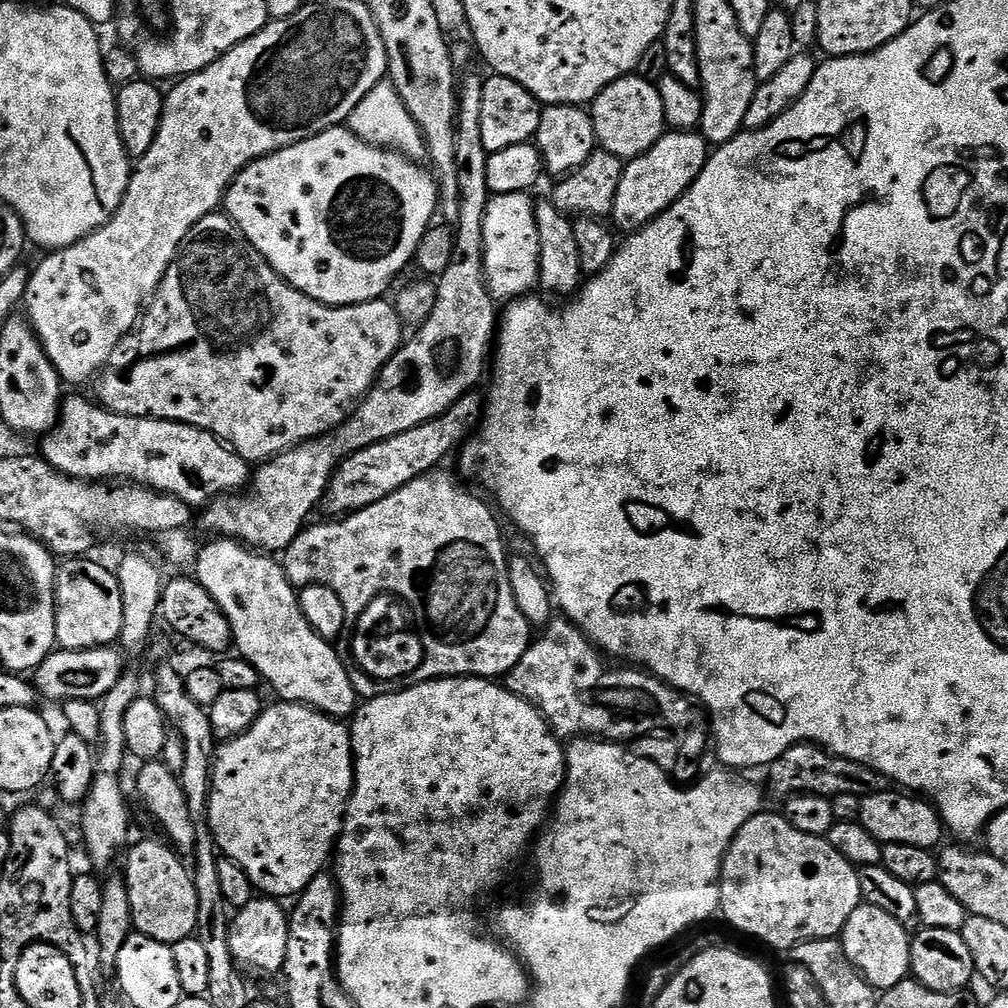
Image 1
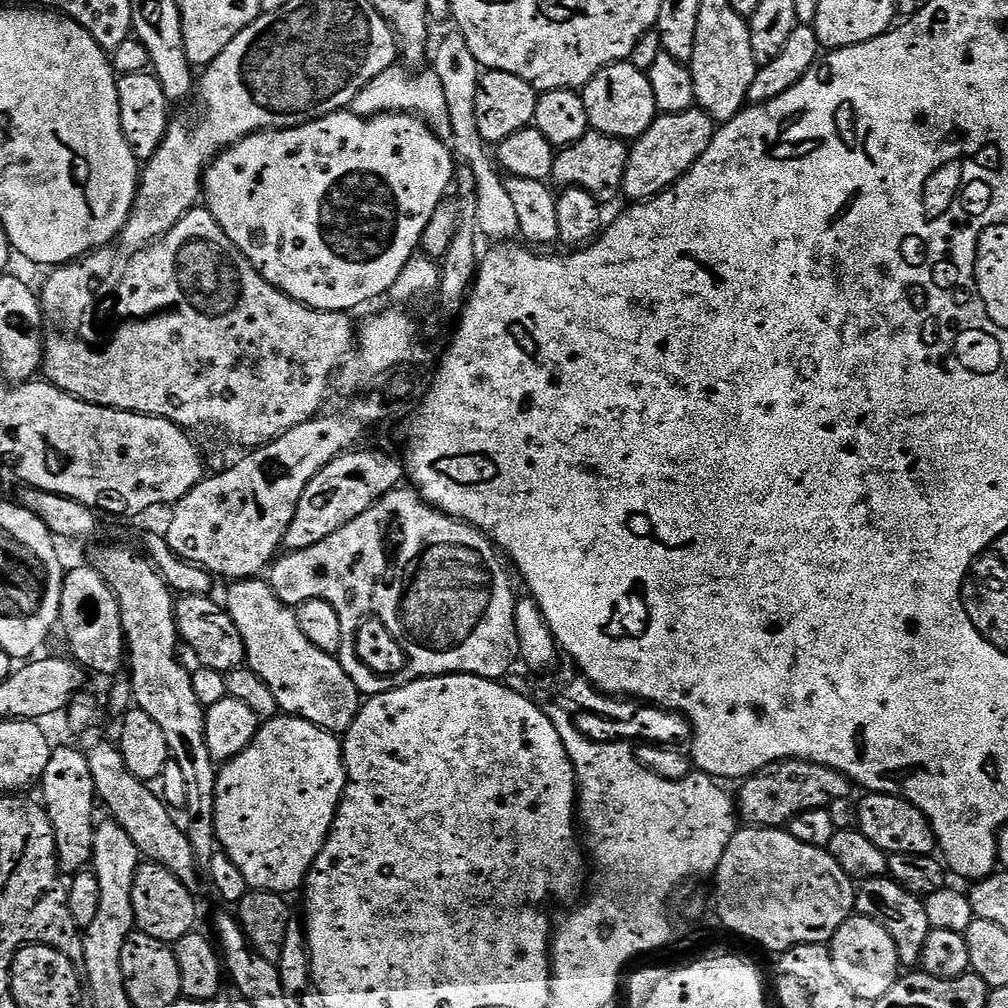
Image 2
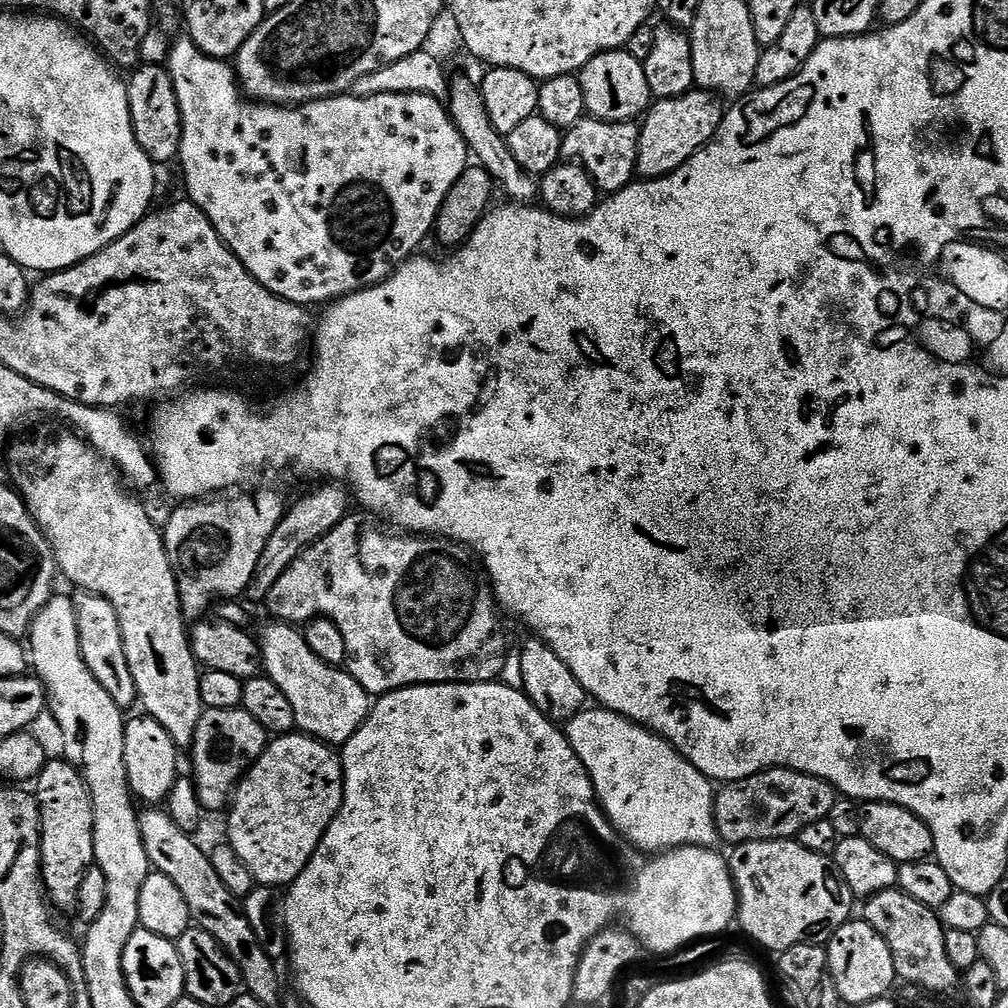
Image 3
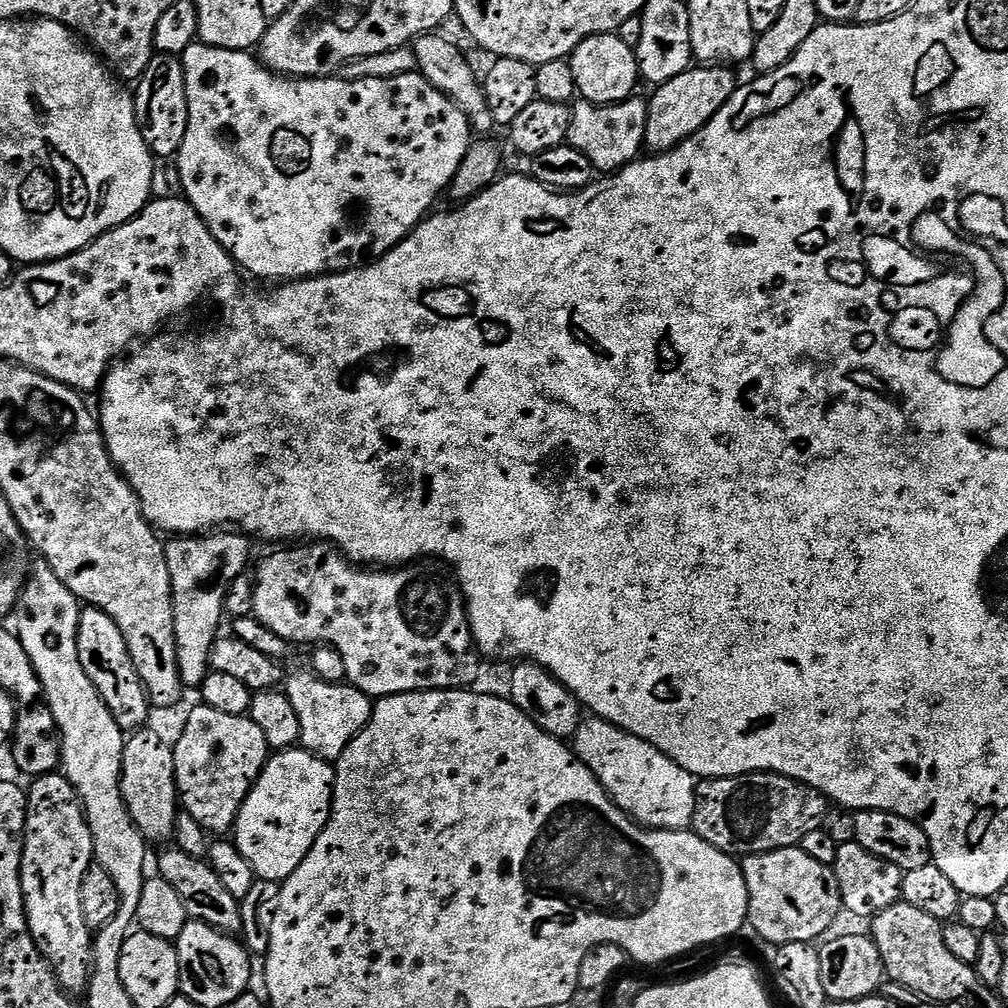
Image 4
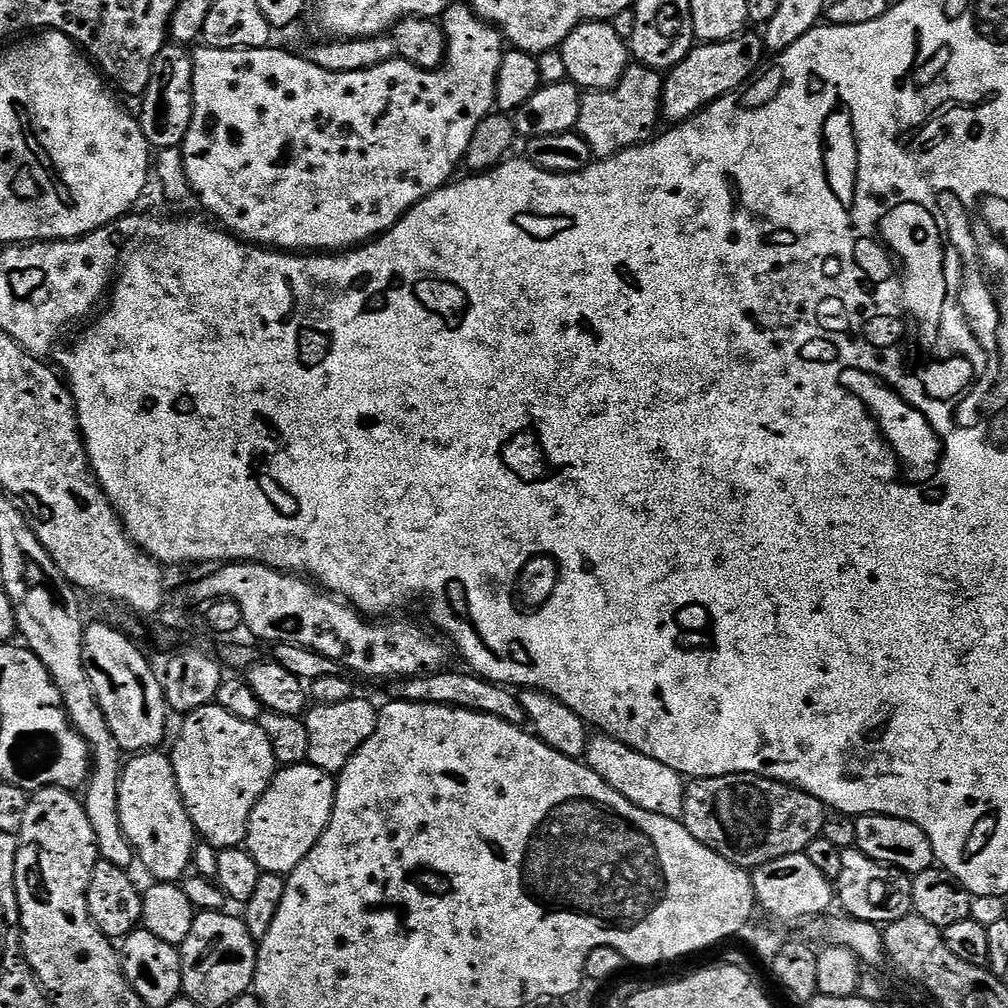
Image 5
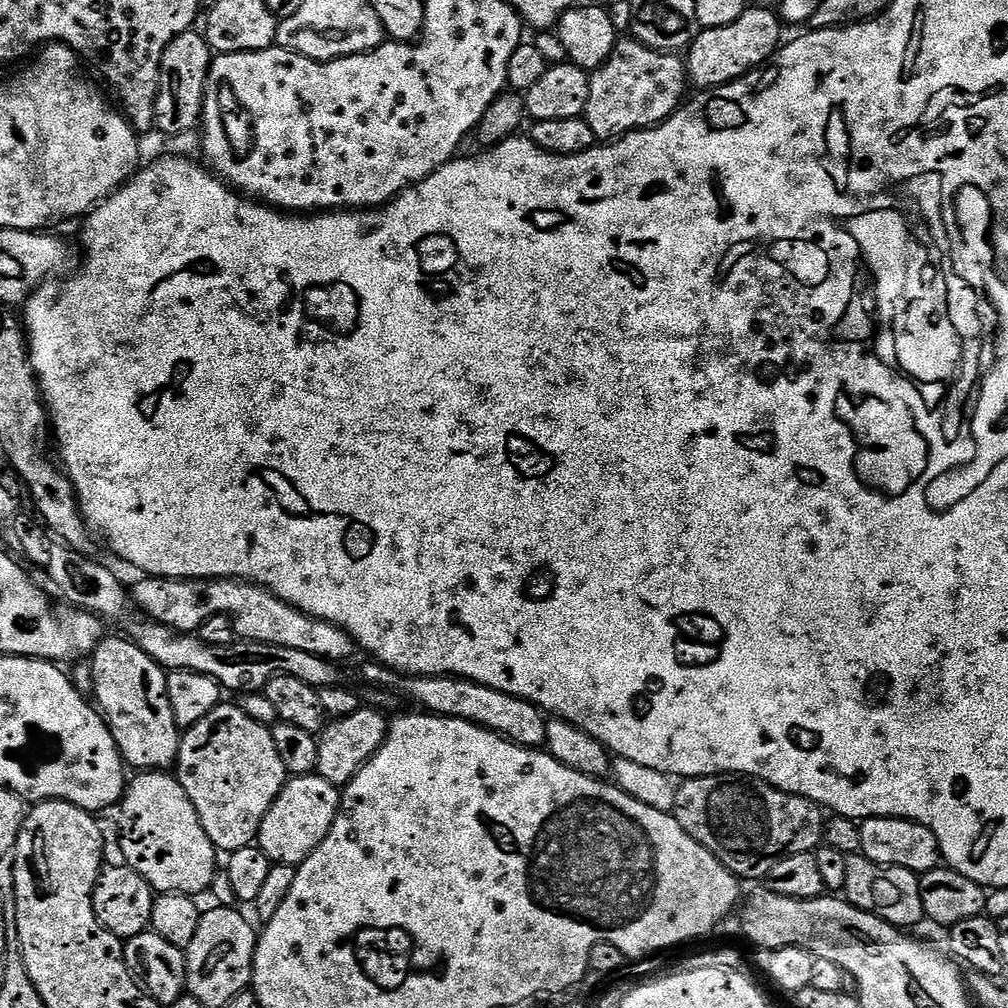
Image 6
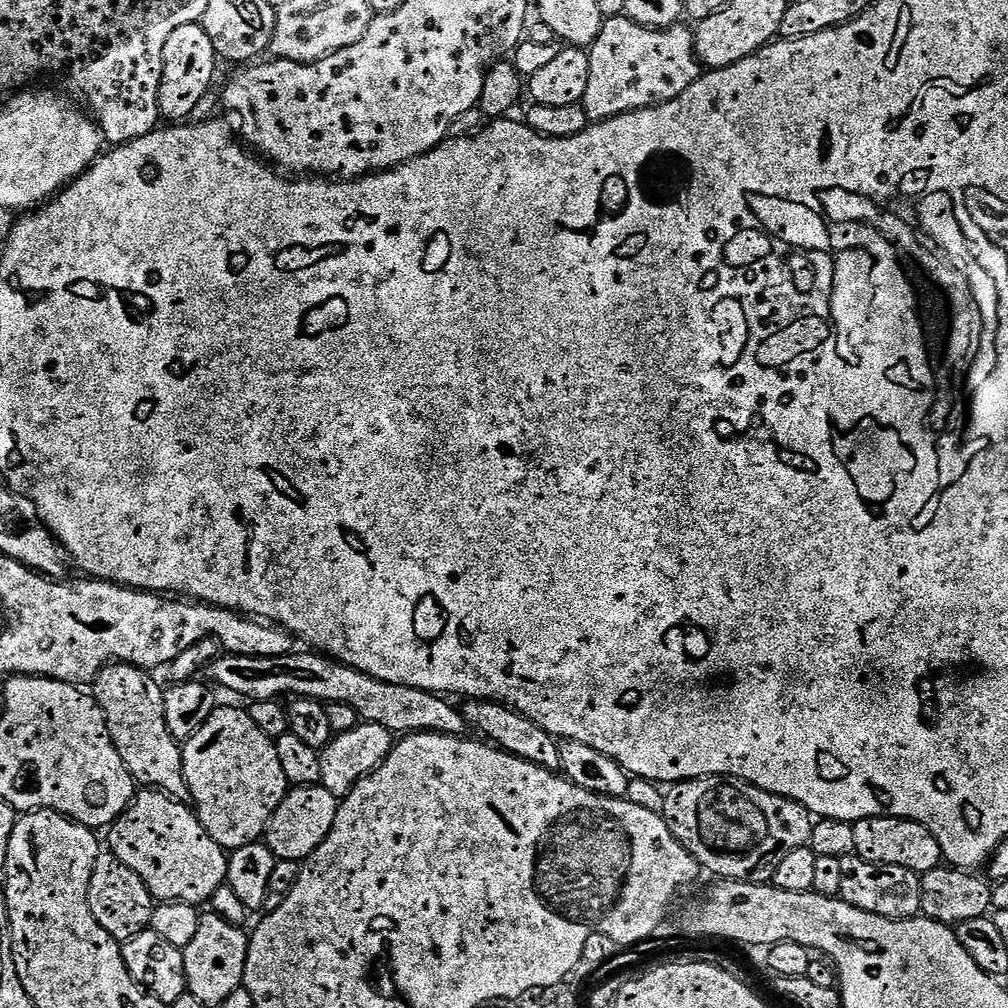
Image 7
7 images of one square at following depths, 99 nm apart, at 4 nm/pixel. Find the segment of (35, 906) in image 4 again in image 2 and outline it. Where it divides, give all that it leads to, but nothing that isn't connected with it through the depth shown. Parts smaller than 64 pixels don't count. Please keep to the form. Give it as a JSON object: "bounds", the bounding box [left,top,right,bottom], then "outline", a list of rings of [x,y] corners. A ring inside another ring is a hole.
{"bounds":[38,746,98,874],"outline":[[[76,746],[52,749],[52,757],[38,788],[44,791],[42,803],[56,831],[56,852],[60,855],[61,869],[68,874],[87,869],[94,860],[92,848],[96,844],[98,827],[98,797],[87,755],[79,752]]]}

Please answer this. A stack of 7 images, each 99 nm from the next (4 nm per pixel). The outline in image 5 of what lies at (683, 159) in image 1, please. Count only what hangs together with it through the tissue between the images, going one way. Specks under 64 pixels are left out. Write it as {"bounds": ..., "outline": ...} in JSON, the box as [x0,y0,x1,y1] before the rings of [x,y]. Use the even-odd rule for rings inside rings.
{"bounds":[663,30,766,122],"outline":[[[752,30],[722,42],[697,43],[690,54],[686,54],[686,58],[664,76],[663,119],[672,120],[668,122],[686,121],[710,107],[716,100],[745,87],[765,63],[764,56],[766,57],[764,37],[757,33],[755,36]]]}

